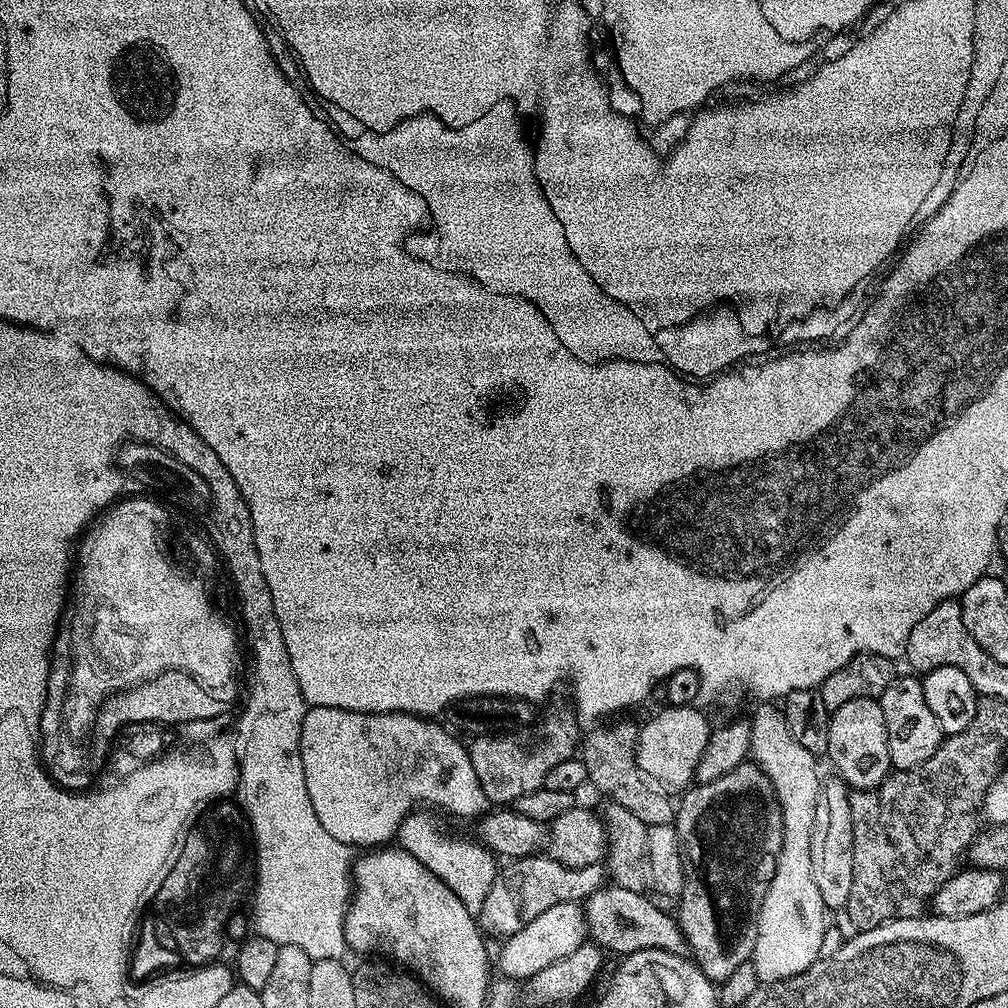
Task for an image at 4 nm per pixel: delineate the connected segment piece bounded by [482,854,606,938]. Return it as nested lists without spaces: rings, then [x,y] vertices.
[[[537,854],[523,856],[521,860],[513,860],[505,865],[505,868],[503,865],[497,871],[482,909],[482,928],[489,937],[510,937],[522,930],[526,922],[534,922],[538,914],[550,910],[550,906],[583,902],[606,884],[606,868],[600,862],[575,868],[563,865],[549,854]]]

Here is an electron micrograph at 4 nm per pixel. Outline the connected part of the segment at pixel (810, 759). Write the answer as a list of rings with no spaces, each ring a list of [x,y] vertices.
[[[760,702],[755,705],[756,713],[750,716],[752,729],[750,730],[750,756],[770,778],[774,786],[774,794],[782,810],[782,850],[776,859],[774,878],[766,890],[766,898],[762,898],[762,910],[758,914],[757,942],[754,946],[751,963],[758,970],[761,981],[775,982],[788,980],[805,972],[814,961],[821,959],[824,948],[824,915],[826,909],[822,896],[818,894],[818,886],[814,882],[814,874],[810,871],[810,838],[816,825],[816,801],[820,799],[820,781],[822,772],[816,769],[817,757],[806,750],[790,734],[790,726],[786,726],[783,711],[775,703]]]

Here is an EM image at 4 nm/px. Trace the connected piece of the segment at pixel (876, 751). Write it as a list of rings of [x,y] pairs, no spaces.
[[[854,698],[854,702],[845,702],[838,706],[836,712],[830,716],[830,742],[828,743],[827,759],[832,759],[835,771],[849,789],[877,788],[893,771],[890,762],[890,746],[886,738],[886,718],[882,718],[882,706],[879,699]]]

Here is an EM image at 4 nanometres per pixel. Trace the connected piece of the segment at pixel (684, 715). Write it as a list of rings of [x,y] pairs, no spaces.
[[[664,706],[657,716],[652,716],[638,728],[636,761],[640,771],[661,792],[676,798],[688,791],[696,779],[696,767],[712,737],[713,725],[699,712],[699,707],[674,708]]]

